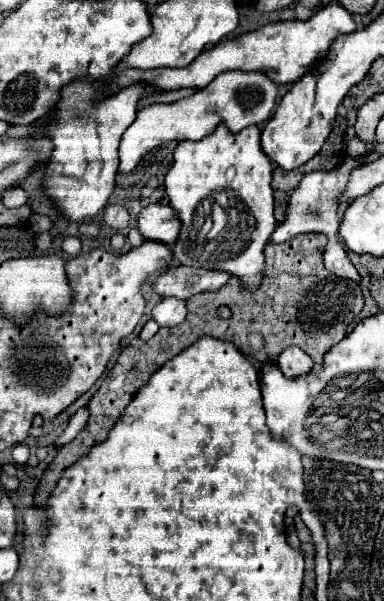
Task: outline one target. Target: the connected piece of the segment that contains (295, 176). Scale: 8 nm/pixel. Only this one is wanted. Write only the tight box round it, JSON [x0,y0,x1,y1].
[273,166,305,192]

